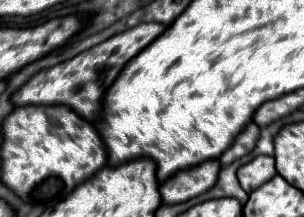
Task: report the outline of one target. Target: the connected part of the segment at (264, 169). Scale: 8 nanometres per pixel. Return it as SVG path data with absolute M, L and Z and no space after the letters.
M256 156L252 162L244 164L238 168L238 180L240 186L246 192L252 192L254 188L258 188L260 184L268 182L272 176L276 174L276 166L274 166L274 158L272 156Z

